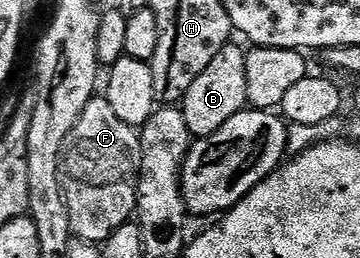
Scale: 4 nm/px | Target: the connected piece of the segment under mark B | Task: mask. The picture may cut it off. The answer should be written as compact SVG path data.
M237 43L225 45L220 51L220 55L216 55L216 59L212 59L212 63L208 63L208 67L204 67L204 71L200 71L200 79L196 79L196 83L192 83L192 87L188 87L186 97L180 103L180 108L184 115L184 123L188 123L191 138L207 137L220 131L220 127L224 127L224 123L228 123L228 119L232 119L232 115L241 113L243 109L247 108L246 54L247 50L241 49Z

